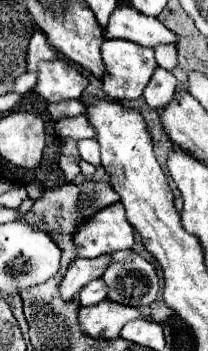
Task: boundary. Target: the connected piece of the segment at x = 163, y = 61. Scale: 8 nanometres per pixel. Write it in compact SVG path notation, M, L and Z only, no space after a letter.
M161 44L155 48L155 60L161 68L173 70L177 66L177 48L173 44Z

